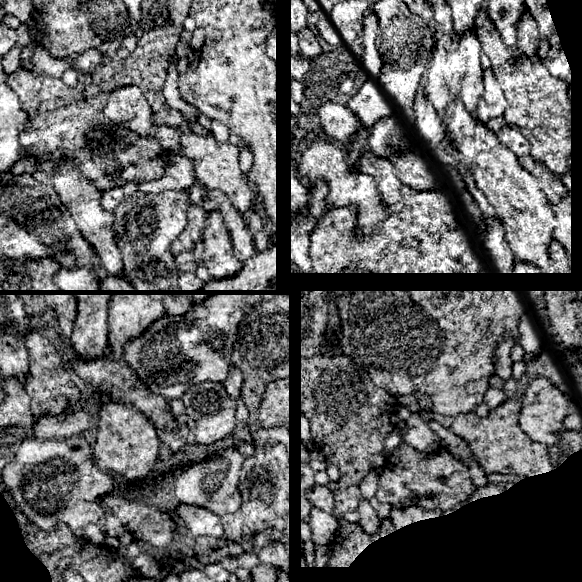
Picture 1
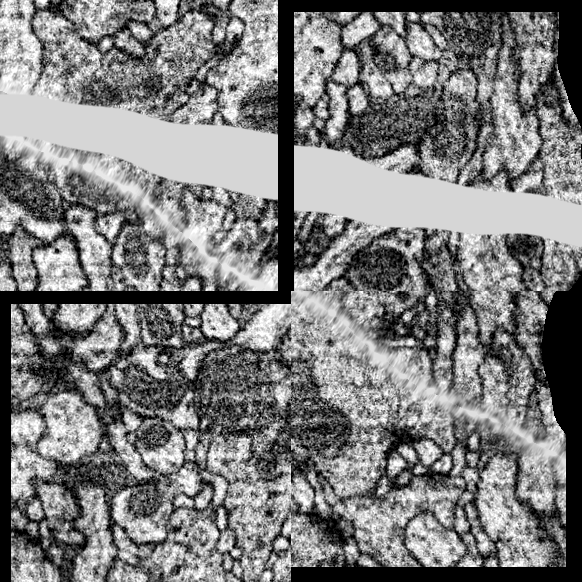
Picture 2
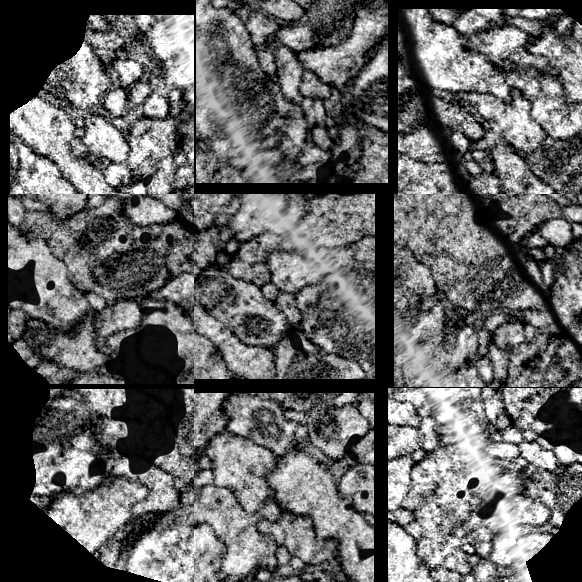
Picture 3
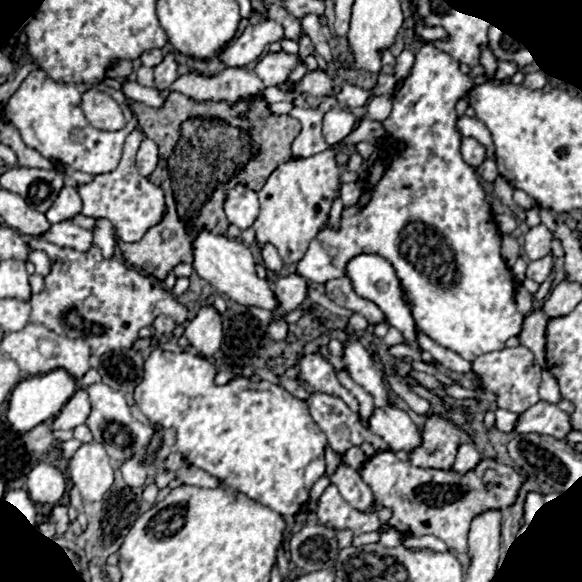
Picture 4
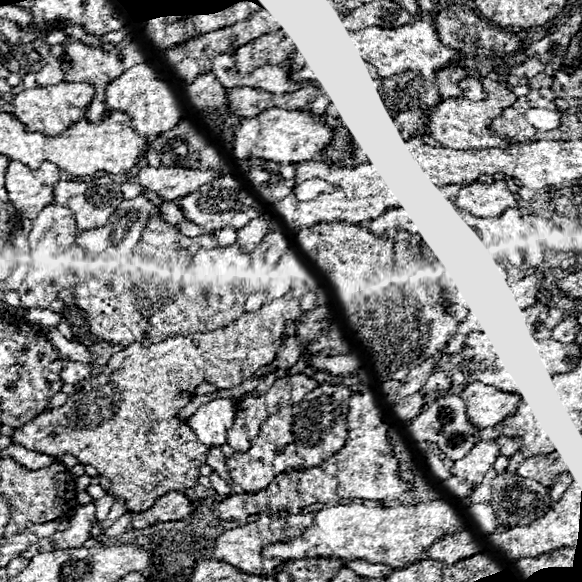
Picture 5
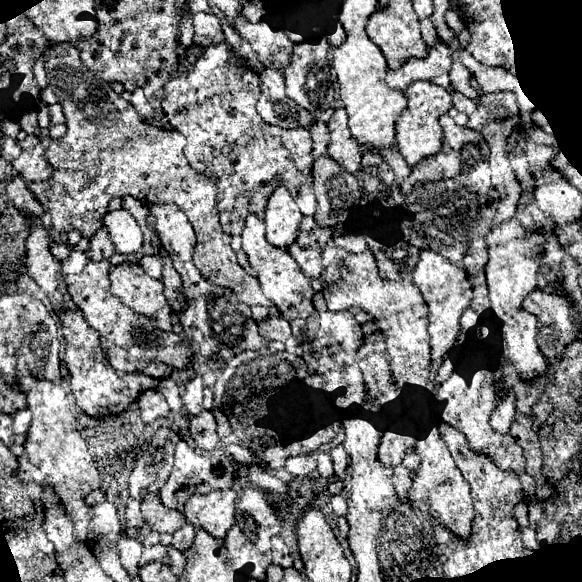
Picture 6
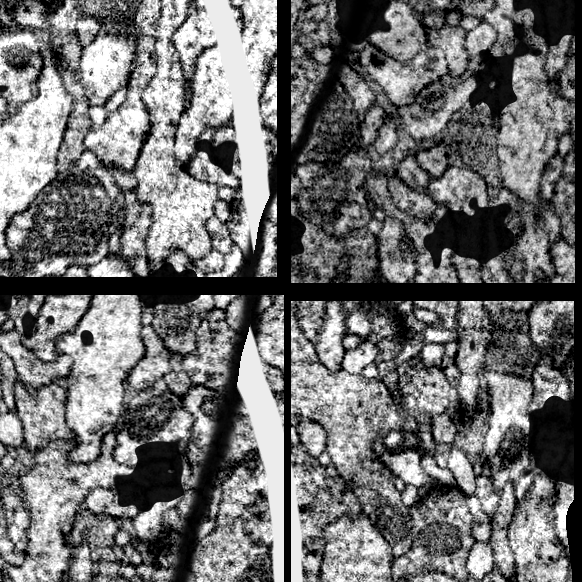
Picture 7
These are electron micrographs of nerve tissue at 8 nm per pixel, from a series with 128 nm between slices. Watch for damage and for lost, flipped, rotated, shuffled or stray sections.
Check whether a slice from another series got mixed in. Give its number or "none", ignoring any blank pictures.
4

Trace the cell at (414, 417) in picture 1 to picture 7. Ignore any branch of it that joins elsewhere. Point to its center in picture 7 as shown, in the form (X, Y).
(312, 436)

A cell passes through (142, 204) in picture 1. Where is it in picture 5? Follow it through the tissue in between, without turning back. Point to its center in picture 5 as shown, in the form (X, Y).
(221, 202)

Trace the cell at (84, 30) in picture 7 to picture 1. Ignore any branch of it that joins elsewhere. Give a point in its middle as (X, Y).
(2, 39)

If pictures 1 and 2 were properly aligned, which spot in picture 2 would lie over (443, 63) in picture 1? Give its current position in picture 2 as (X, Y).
(498, 152)

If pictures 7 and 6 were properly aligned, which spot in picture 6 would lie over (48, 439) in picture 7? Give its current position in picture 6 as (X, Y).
(389, 16)

